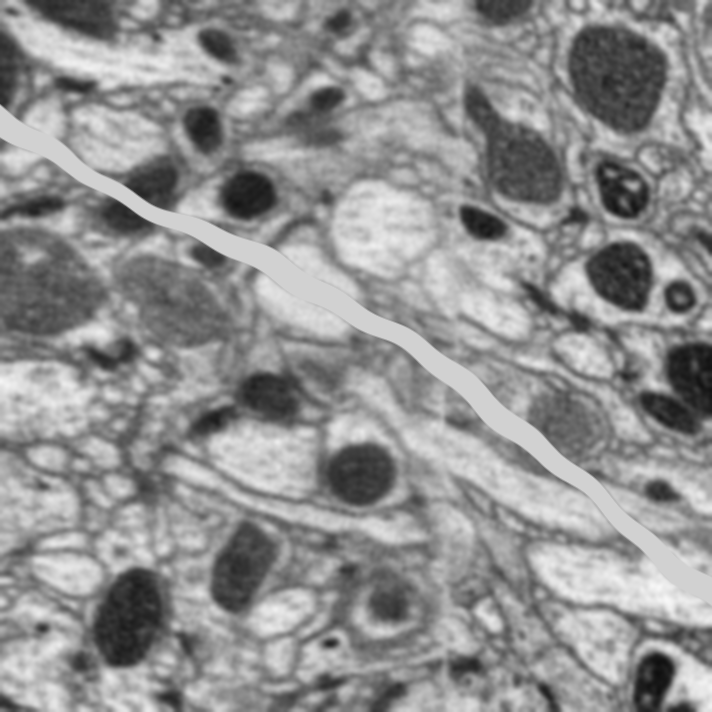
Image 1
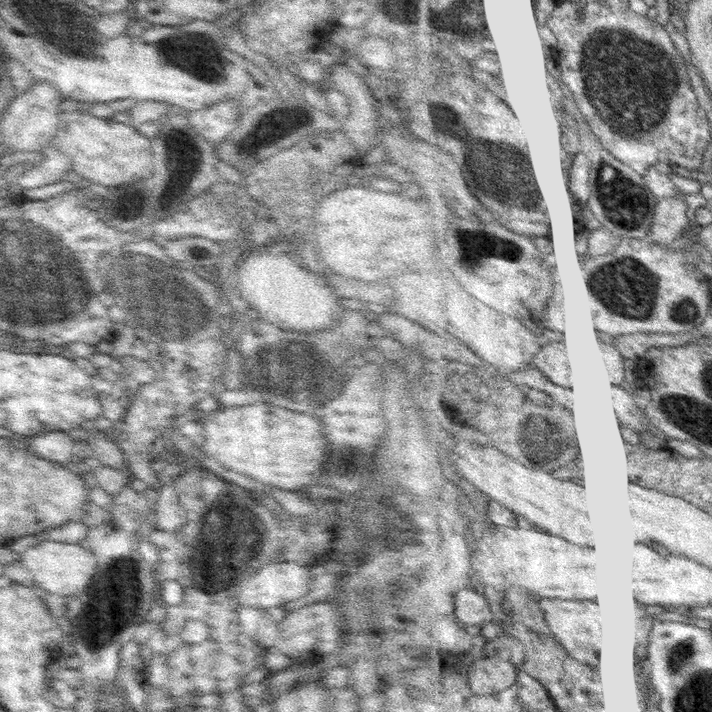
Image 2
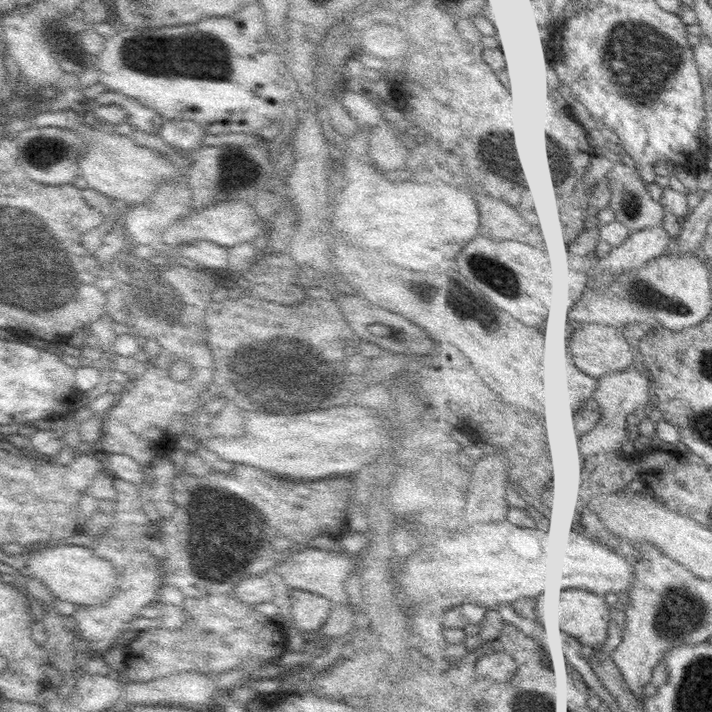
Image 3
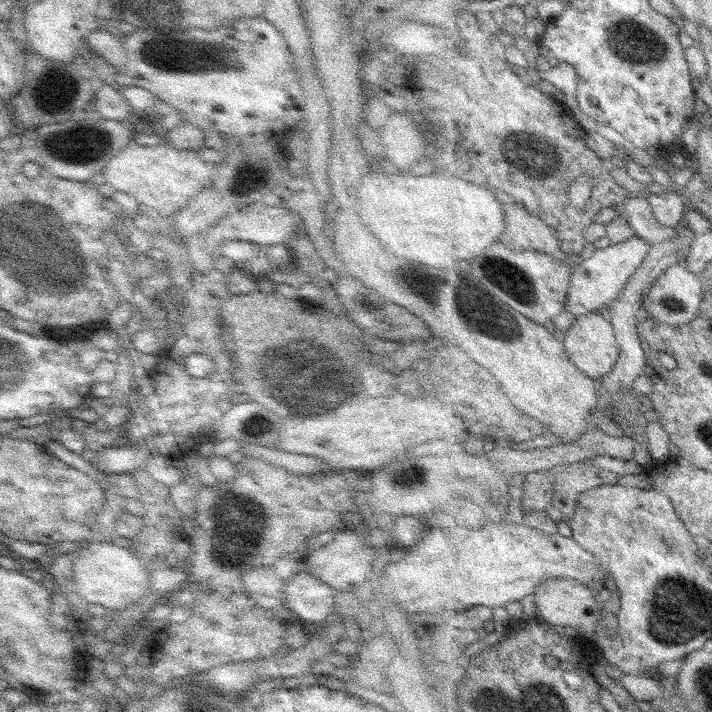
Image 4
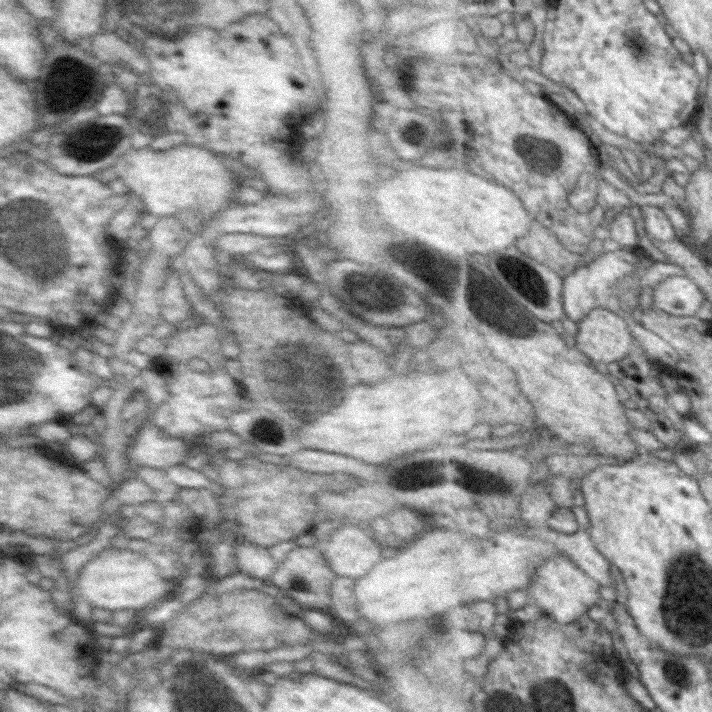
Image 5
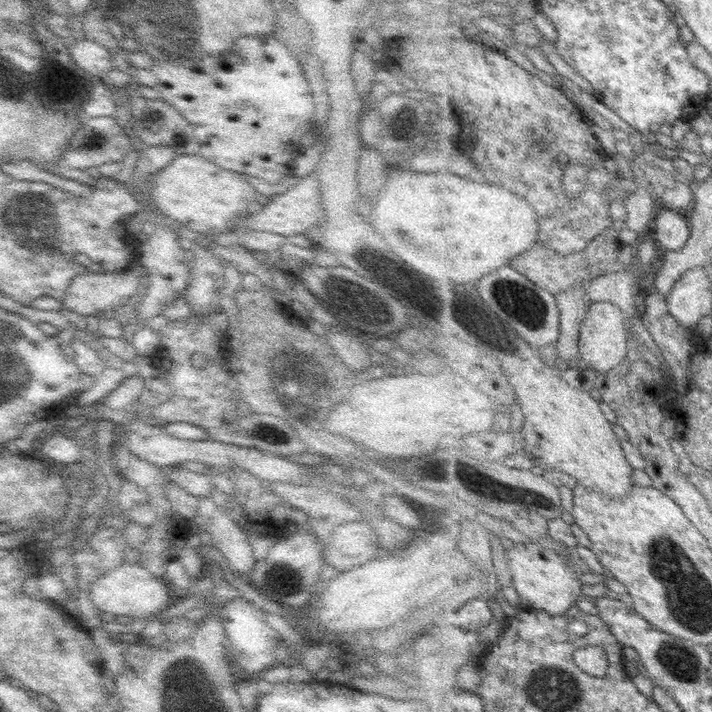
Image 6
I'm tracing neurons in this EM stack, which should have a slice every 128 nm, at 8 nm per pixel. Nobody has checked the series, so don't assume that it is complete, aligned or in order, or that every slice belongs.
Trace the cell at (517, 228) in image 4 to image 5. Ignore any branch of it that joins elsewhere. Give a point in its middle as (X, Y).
(542, 246)

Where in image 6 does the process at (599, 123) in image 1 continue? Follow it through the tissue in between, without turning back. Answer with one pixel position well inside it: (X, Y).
(615, 32)

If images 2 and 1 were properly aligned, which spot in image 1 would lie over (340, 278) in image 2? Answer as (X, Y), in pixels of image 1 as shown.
(361, 268)

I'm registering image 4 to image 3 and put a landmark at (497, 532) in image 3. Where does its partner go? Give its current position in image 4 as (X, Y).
(506, 531)

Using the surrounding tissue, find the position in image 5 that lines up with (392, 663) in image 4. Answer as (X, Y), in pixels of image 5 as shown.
(398, 660)

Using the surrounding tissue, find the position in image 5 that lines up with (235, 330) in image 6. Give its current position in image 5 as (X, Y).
(237, 336)

